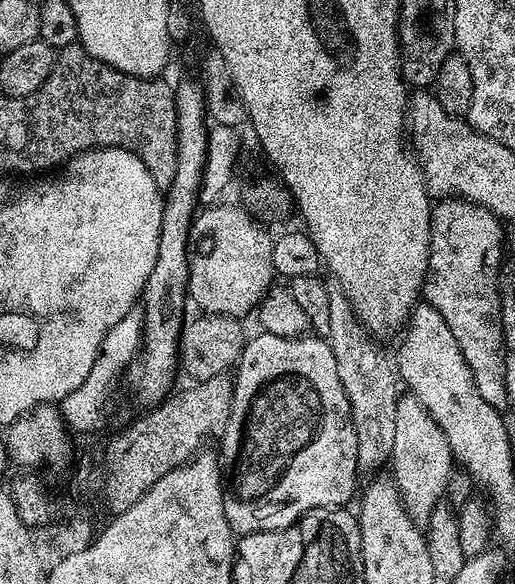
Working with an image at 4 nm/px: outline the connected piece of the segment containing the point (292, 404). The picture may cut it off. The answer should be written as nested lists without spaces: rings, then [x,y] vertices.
[[[264,331],[258,334],[246,340],[241,360],[235,366],[231,415],[219,437],[223,511],[237,535],[285,529],[313,509],[348,506],[353,492],[354,497],[358,492],[353,416],[328,340],[317,335],[284,337]]]

